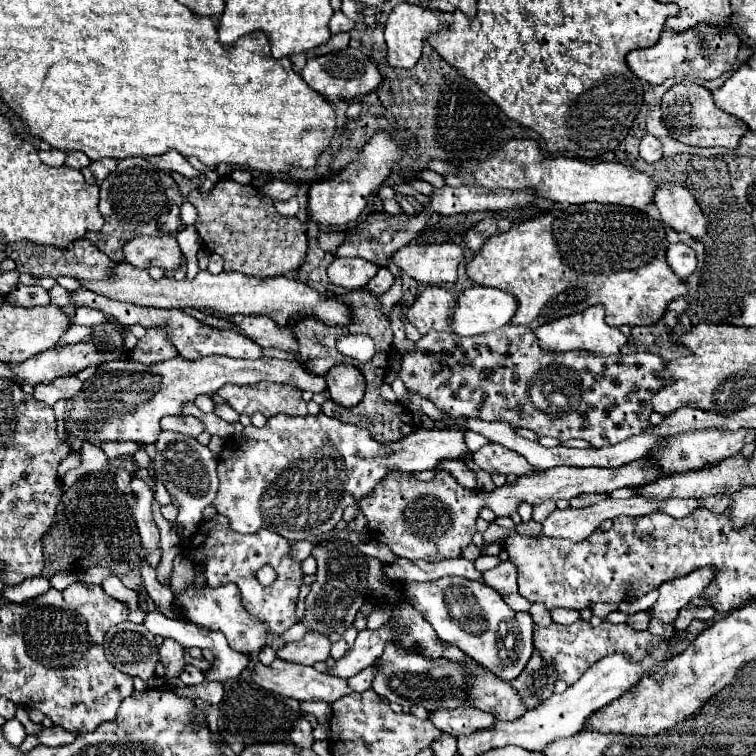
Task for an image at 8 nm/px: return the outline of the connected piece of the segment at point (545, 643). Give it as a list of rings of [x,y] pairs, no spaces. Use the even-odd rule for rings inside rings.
[[[578,620],[570,626],[562,624],[552,624],[550,628],[534,626],[534,648],[542,652],[542,658],[546,658],[548,664],[554,664],[558,678],[564,680],[568,686],[574,684],[584,674],[584,670],[588,670],[594,662],[612,652],[628,652],[630,658],[634,658],[634,662],[642,660],[646,656],[648,646],[658,644],[658,640],[662,638],[650,634],[648,630],[636,632],[628,624],[610,624],[606,620],[602,620],[598,626],[592,626],[590,622],[584,620]]]

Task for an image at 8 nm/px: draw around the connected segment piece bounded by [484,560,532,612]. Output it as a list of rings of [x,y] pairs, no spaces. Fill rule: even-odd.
[[[506,560],[500,562],[496,568],[486,570],[484,572],[484,584],[488,584],[490,588],[494,588],[502,600],[516,612],[528,612],[528,608],[532,606],[526,598],[522,598],[518,594],[518,586],[516,586],[516,566]]]

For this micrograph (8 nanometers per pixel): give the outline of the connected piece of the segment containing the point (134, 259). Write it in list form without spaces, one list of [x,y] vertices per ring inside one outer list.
[[[138,236],[124,246],[126,262],[138,268],[160,266],[164,270],[178,270],[184,264],[184,254],[174,236]]]

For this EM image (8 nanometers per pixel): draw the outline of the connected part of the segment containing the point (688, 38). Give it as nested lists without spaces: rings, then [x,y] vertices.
[[[700,24],[700,26],[696,26],[692,30],[686,30],[682,34],[676,34],[676,32],[666,28],[660,34],[660,40],[656,42],[656,46],[650,46],[650,48],[644,48],[644,50],[632,50],[626,56],[626,64],[640,80],[646,80],[652,86],[662,84],[668,78],[714,80],[720,74],[732,70],[738,48],[740,48],[740,40],[736,38],[732,28],[720,30],[716,26]]]

